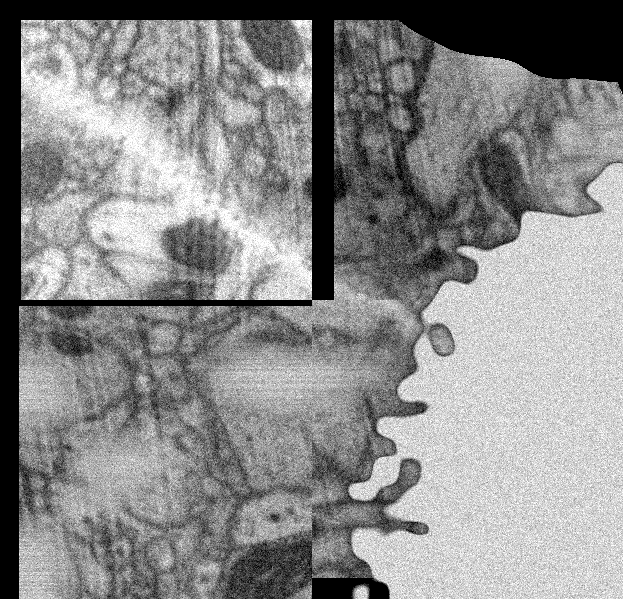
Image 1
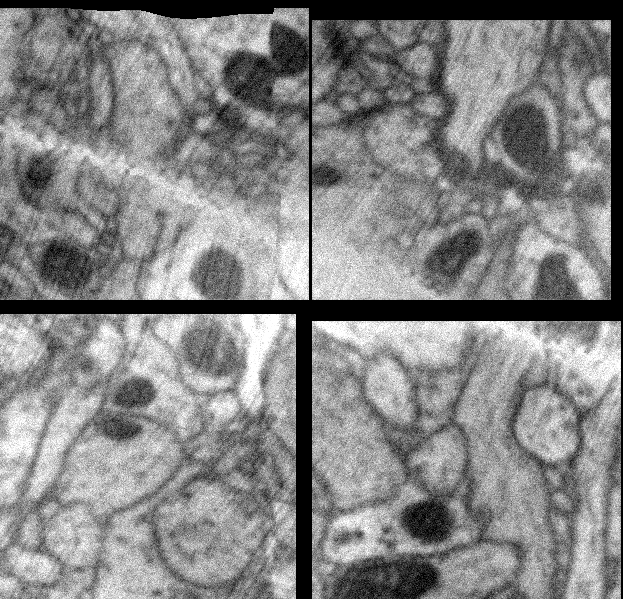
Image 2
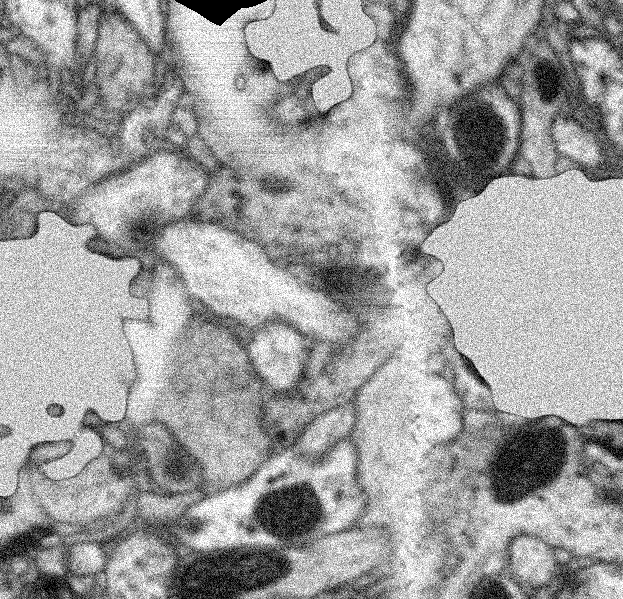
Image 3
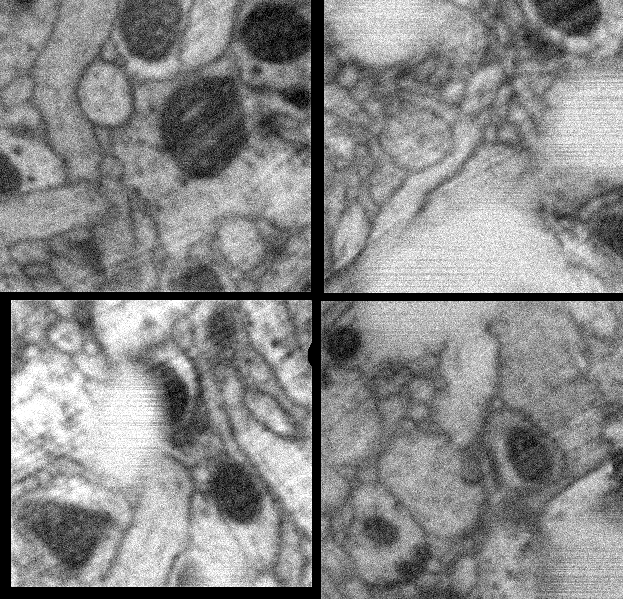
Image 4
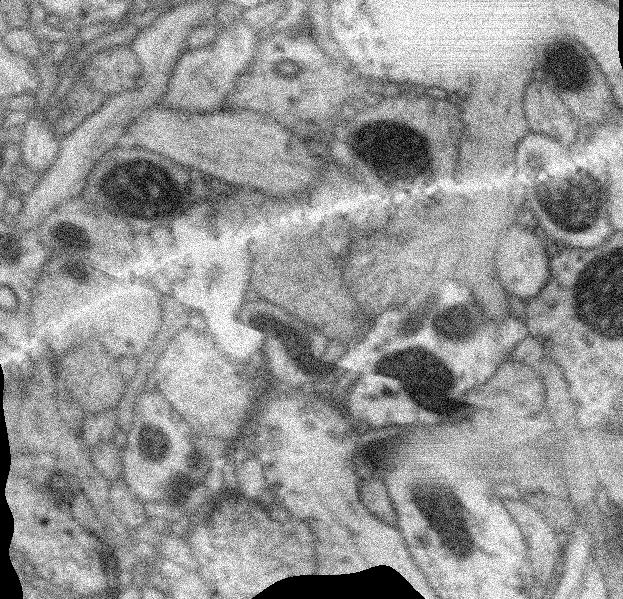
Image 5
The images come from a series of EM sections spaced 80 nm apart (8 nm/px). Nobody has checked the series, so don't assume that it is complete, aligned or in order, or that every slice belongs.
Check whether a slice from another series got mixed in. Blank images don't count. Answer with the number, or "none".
none

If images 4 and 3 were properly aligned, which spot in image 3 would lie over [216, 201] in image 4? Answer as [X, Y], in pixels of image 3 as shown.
[515, 523]

